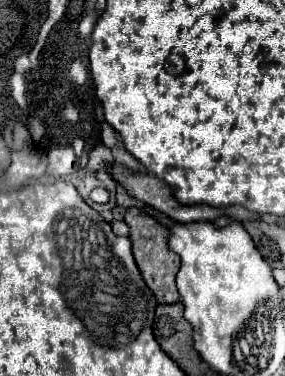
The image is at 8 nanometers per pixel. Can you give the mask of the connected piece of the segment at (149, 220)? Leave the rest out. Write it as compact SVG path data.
M127 208L125 222L131 228L131 242L133 242L133 254L137 260L137 266L141 270L143 280L151 288L151 292L157 296L157 302L173 304L179 300L179 292L175 288L175 274L179 270L179 256L173 254L167 248L167 228L161 226L153 216L149 216L145 210L139 208Z

